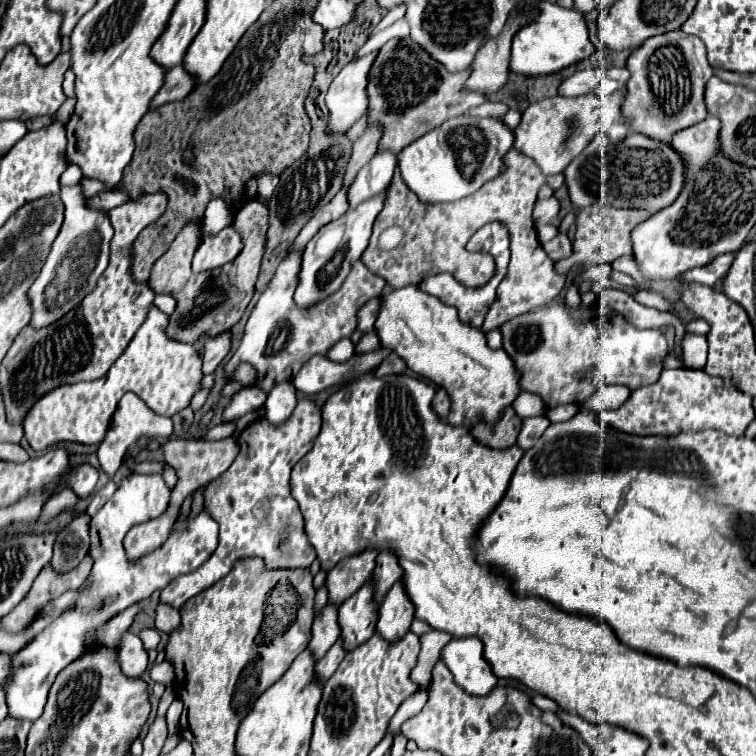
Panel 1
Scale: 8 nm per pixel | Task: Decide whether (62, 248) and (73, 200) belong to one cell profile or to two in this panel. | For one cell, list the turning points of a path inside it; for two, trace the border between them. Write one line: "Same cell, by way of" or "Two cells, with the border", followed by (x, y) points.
Same cell, by way of (77, 224)

